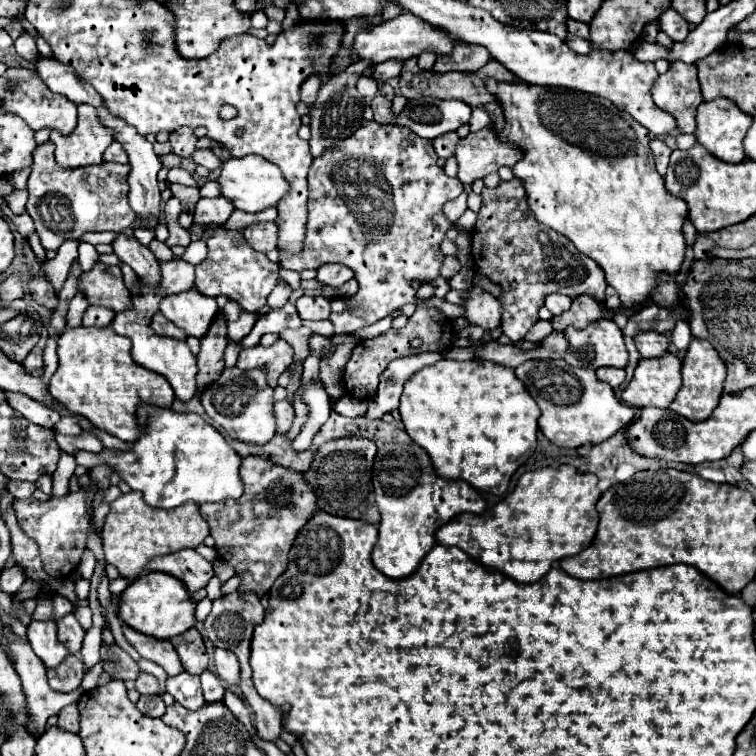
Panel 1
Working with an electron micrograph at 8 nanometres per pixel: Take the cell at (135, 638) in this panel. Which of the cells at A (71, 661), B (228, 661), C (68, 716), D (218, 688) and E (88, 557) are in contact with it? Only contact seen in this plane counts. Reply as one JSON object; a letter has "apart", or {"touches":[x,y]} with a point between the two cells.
{"A":"apart","B":"apart","C":"apart","D":"apart","E":"apart"}

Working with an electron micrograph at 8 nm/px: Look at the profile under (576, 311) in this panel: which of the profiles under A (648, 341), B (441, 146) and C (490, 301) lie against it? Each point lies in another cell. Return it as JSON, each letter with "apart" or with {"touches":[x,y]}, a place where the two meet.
{"A":"apart","B":"apart","C":"apart"}

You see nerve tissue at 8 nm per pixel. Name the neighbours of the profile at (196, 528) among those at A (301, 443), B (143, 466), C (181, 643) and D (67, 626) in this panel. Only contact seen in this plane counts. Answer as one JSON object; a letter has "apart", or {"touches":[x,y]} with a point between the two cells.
{"A":"apart","B":{"touches":[160,507]},"C":"apart","D":"apart"}

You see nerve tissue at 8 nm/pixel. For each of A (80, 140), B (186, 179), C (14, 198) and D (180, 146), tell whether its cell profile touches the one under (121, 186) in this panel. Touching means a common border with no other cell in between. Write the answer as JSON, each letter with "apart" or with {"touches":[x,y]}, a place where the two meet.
{"A":{"touches":[68,168]},"B":"apart","C":{"touches":[26,198]},"D":"apart"}

